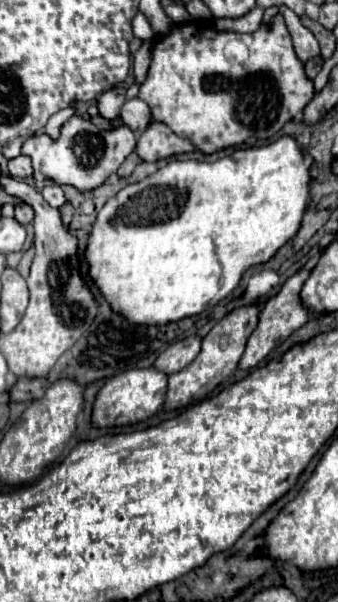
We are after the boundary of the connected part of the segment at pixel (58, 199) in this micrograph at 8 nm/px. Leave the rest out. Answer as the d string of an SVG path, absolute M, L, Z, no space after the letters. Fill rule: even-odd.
M48 185L48 187L44 187L44 189L42 189L42 195L44 195L44 199L46 199L52 207L56 207L56 209L66 203L66 195L64 195L64 191L62 191L60 185Z

